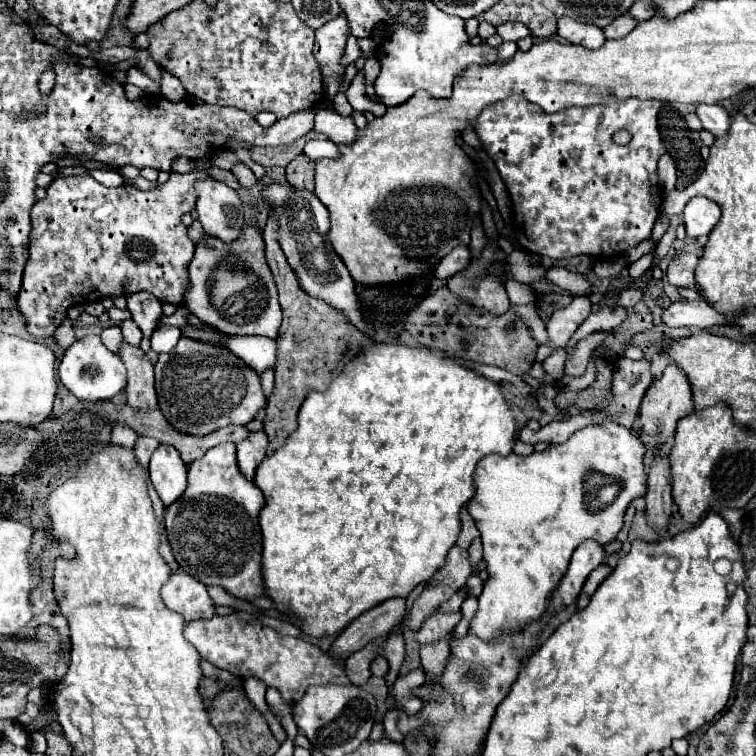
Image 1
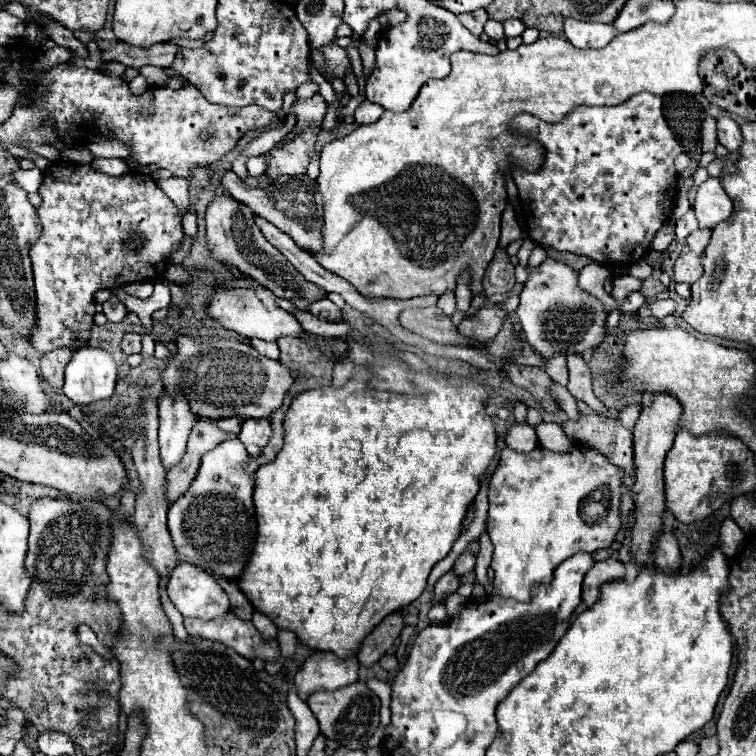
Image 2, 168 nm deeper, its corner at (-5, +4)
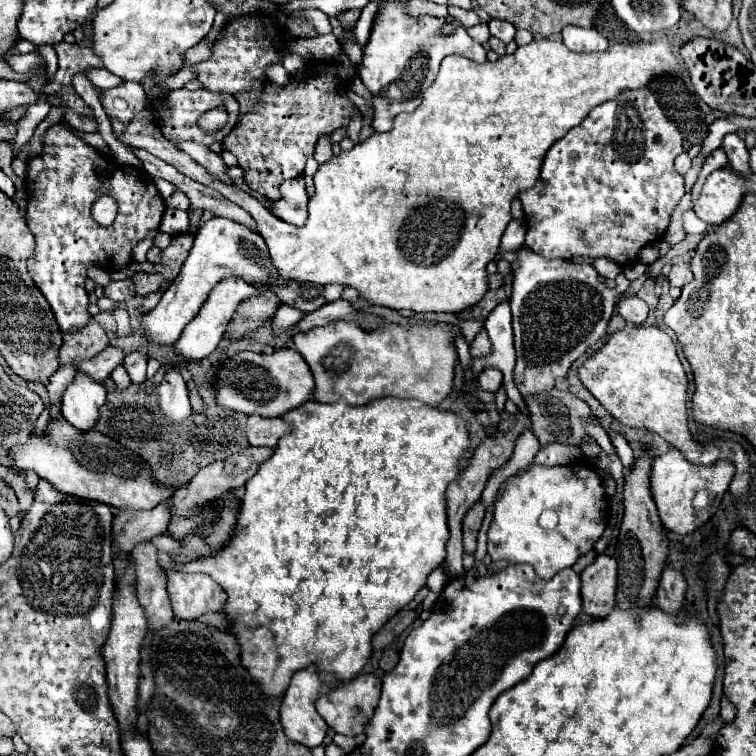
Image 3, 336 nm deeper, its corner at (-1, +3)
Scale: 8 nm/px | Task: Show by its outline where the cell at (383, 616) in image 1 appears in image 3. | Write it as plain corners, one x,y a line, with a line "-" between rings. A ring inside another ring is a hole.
307,667
307,669
297,671
297,673
293,675
291,685
289,685
289,689
287,689
287,695
285,695
283,701
281,701
281,725
283,725
285,735
289,735
289,739
291,739
293,743
305,745
305,747
309,747
309,749
313,749
313,747
317,747
317,745
323,743
329,727
327,727
325,719
317,713
317,709
315,709
315,699
319,699
325,691
333,689
335,685
337,685
337,683
325,685
325,683
319,679
315,667

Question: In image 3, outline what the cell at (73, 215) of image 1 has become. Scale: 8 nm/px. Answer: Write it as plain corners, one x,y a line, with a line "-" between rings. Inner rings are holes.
61,123
51,125
41,141
41,153
31,157
41,159
41,165
29,163
25,177
25,219
37,245
27,267
35,285
47,297
61,331
67,333
83,327
91,317
87,310
89,297
83,285
87,279
85,267
95,265
105,271
125,267
133,257
133,247
147,231
159,227
165,203
145,171
107,159
-
101,195
111,195
119,205
117,219
107,229
91,219
91,205

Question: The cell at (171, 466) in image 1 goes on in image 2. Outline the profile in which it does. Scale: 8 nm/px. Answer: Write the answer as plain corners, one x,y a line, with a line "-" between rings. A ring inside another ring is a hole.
161,392
161,402
159,402
159,448
161,448
161,462
165,470
173,470
183,454
185,454
185,444
191,432
193,422
197,416
189,410
189,404
185,398
169,396

